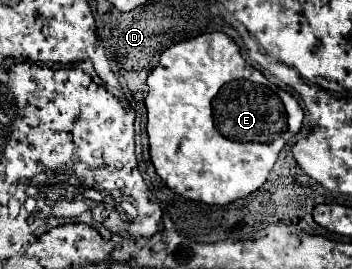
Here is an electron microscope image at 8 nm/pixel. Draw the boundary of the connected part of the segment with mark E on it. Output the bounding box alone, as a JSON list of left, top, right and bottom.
[146,33,304,205]

